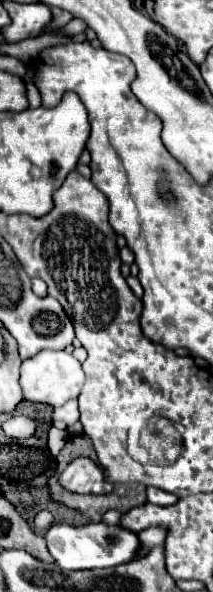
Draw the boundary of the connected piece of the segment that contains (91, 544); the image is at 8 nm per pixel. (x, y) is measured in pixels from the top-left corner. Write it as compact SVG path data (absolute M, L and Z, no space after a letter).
M89 522L83 526L55 524L45 532L49 554L61 570L93 570L93 568L111 568L135 560L139 546L137 534L121 530L117 526L105 526L101 522Z

